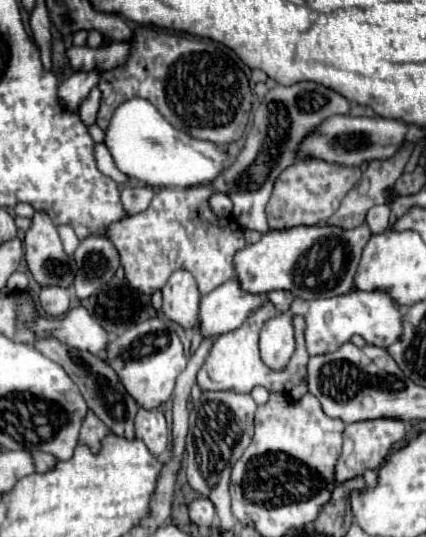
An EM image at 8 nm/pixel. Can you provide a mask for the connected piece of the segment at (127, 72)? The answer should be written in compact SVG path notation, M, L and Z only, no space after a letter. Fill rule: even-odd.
M137 27L131 39L131 55L125 65L105 71L99 77L103 93L97 125L107 129L113 111L127 99L143 97L179 131L225 147L239 141L245 133L251 113L249 81L235 61L233 51L207 39L189 39L157 31L155 27Z

